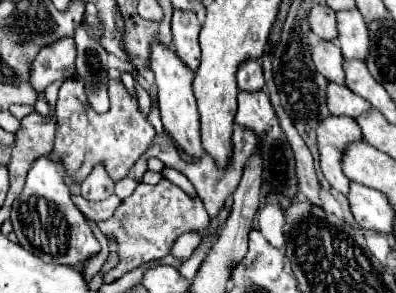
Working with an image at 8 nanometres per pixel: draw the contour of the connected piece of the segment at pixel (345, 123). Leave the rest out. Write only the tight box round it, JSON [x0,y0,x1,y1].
[317,116,363,196]

